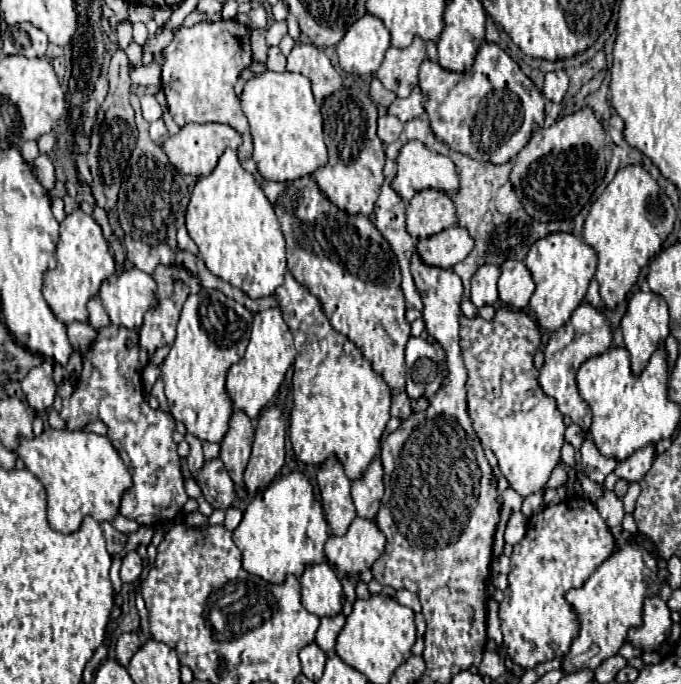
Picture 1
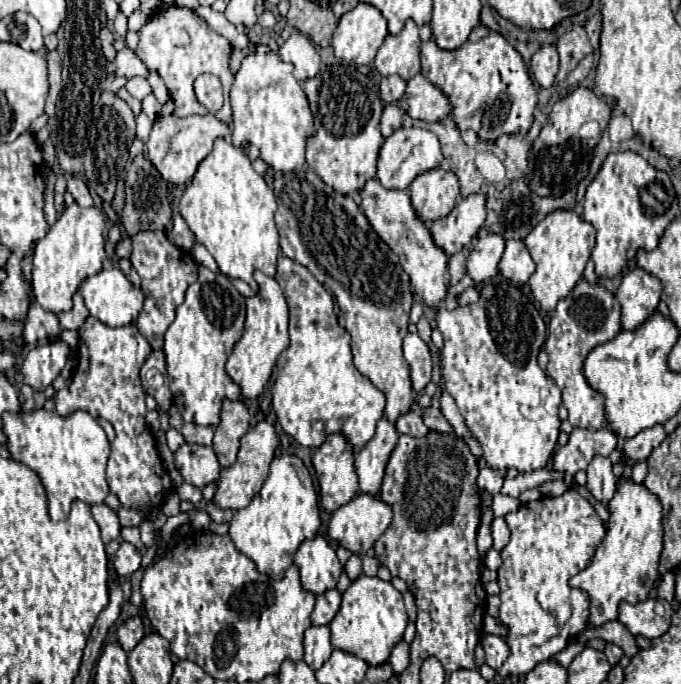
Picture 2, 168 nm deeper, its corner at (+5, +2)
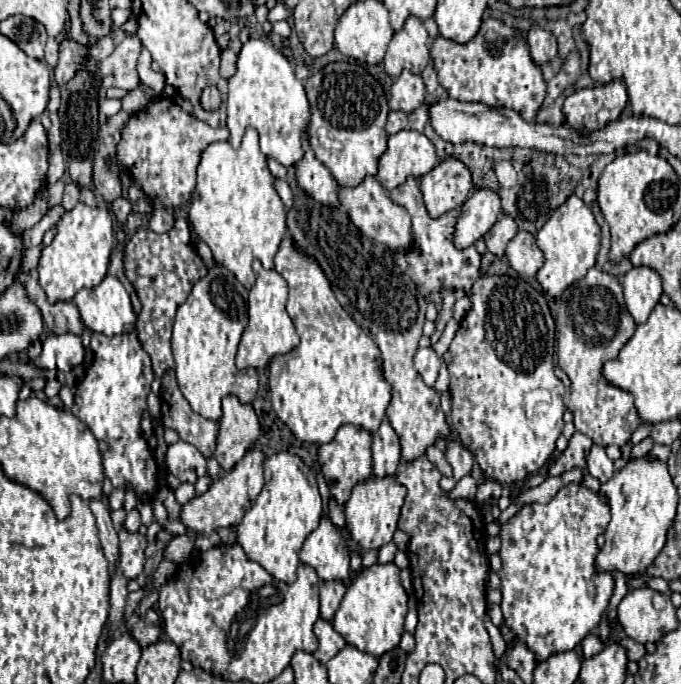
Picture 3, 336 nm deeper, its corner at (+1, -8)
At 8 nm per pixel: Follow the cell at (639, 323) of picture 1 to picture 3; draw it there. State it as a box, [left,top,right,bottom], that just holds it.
[622,266,662,324]

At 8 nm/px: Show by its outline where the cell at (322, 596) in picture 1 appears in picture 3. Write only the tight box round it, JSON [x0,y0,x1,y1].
[300,518,350,580]

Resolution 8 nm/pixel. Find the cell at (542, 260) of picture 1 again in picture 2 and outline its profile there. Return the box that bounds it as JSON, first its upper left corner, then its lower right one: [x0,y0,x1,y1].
[524,210,596,314]

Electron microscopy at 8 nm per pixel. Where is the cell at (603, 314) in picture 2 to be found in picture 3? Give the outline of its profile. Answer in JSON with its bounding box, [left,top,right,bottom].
[556,268,642,458]

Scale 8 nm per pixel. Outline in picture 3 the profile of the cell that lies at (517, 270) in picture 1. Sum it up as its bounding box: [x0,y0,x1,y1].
[506,230,544,278]

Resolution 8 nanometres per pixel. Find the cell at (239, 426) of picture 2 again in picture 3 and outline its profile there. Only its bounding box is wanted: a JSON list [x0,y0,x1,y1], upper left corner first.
[214,394,260,472]

